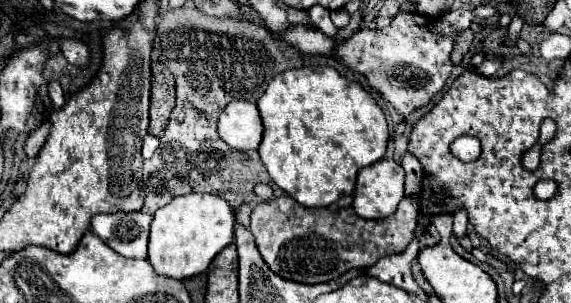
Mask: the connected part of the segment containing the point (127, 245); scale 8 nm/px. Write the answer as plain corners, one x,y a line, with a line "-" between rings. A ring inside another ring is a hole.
115,213
95,215
91,229
123,257
147,259
147,241
151,215
147,213

